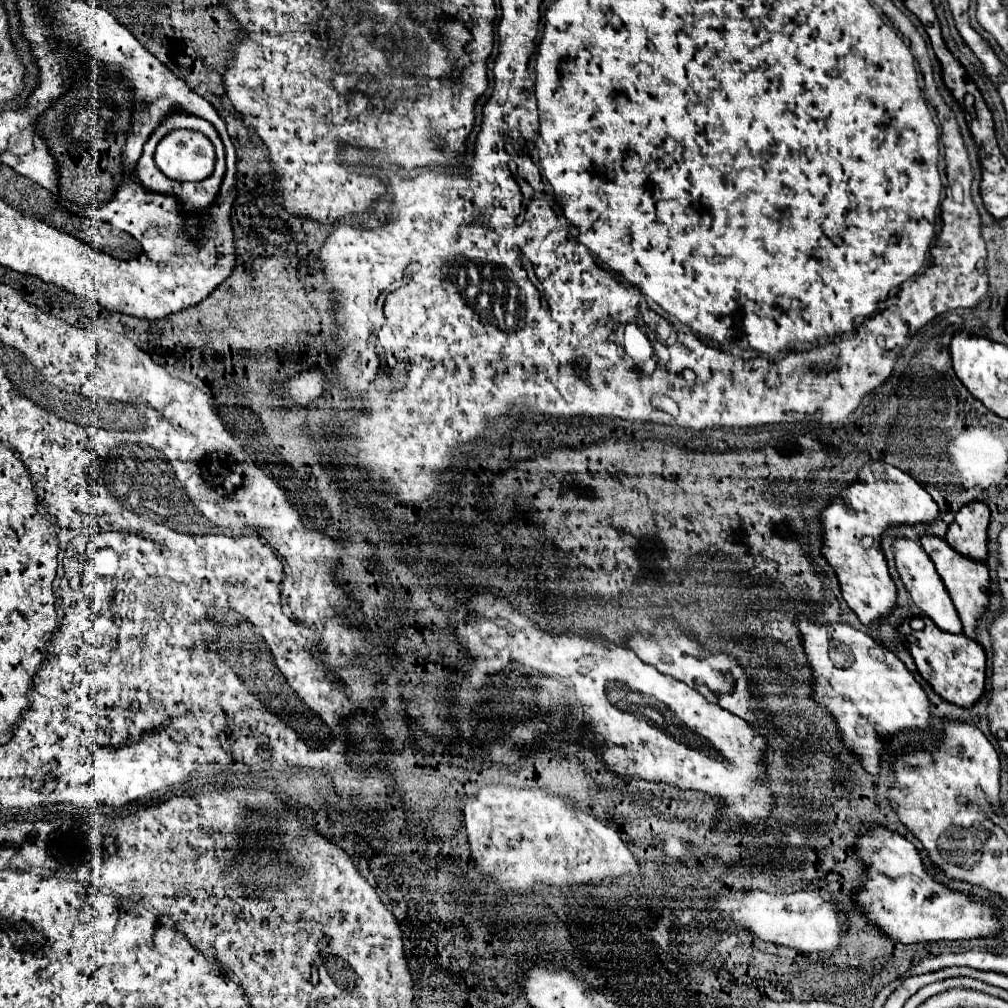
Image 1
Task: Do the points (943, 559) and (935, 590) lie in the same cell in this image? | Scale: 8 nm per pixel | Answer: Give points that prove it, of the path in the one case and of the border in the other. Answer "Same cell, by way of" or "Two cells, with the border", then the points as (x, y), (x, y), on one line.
Two cells, with the border (921, 544), (924, 551), (934, 562), (936, 571), (940, 574), (956, 609)

